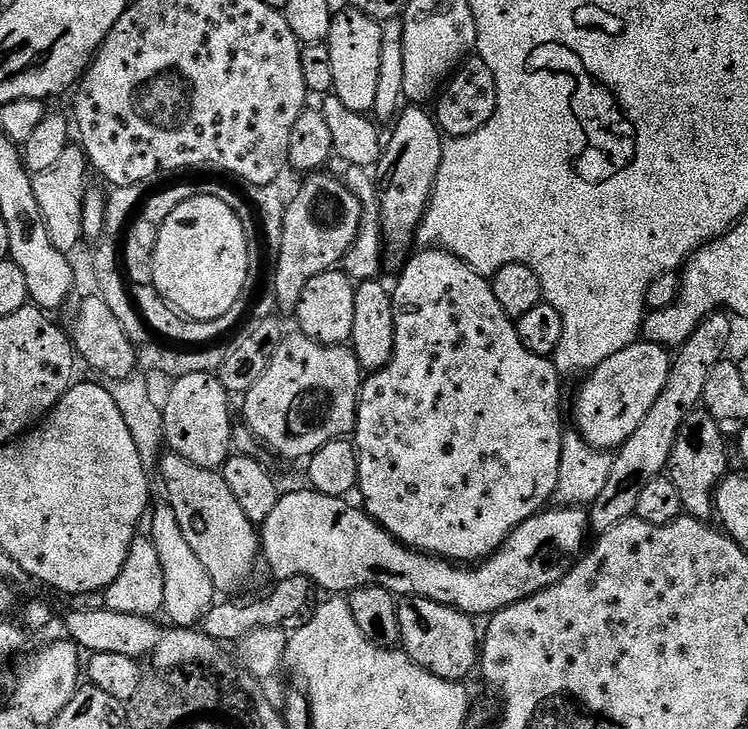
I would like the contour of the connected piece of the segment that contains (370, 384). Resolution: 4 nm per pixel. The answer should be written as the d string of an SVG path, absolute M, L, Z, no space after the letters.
M420 250L405 263L404 267L398 273L396 288L391 289L392 309L394 310L394 354L390 358L390 362L380 372L371 373L361 383L360 401L356 407L356 431L354 433L354 443L356 445L356 453L358 454L358 485L359 495L364 495L362 507L377 524L381 524L391 536L396 537L401 544L407 548L415 548L417 552L427 552L429 556L439 556L442 560L450 560L461 566L472 566L481 560L487 560L506 542L506 538L518 526L522 526L522 522L526 522L531 516L538 512L545 511L546 505L555 497L556 487L558 486L558 466L562 462L562 442L566 425L564 425L564 416L560 413L560 383L562 377L557 370L556 365L551 359L539 356L538 354L530 354L530 350L526 350L526 346L522 346L522 342L518 338L518 330L514 321L506 314L506 310L502 310L502 305L498 303L498 298L494 298L494 290L492 289L489 277L478 274L467 264L458 259L454 254L443 250Z

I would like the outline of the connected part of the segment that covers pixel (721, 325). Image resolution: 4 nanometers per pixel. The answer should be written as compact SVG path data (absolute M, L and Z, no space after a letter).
M723 311L712 313L690 334L685 344L680 345L672 356L672 369L666 378L666 386L662 386L662 394L658 394L658 402L650 406L650 414L642 418L642 423L621 448L615 449L611 457L612 469L610 478L602 494L590 506L590 528L599 534L618 526L618 522L631 520L636 515L638 497L648 483L654 478L665 475L670 458L670 450L674 450L674 442L678 438L678 426L682 426L684 417L701 407L706 390L706 381L710 370L725 359L728 343L732 340L731 315Z

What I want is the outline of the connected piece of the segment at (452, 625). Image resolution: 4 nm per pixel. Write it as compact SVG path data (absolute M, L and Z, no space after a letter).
M405 596L398 603L398 618L396 619L396 631L400 634L399 647L405 656L410 657L422 670L434 674L443 680L457 682L467 681L471 672L475 673L480 658L480 646L482 643L481 633L476 632L477 621L457 608L451 608L445 604L439 604L426 598L417 596Z

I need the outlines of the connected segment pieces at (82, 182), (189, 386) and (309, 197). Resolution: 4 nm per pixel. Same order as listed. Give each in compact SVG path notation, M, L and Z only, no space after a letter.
M70 146L58 163L50 166L50 170L38 172L33 175L34 198L38 198L38 206L42 206L42 218L46 222L46 230L50 234L50 242L58 246L65 254L79 246L80 240L85 239L82 226L82 206L84 205L84 193L90 187L90 165L84 149L79 146Z
M211 372L177 376L171 381L172 389L162 400L164 413L164 443L168 452L178 454L194 466L202 466L211 472L223 469L233 455L232 408L228 405L229 392L224 389L219 375Z
M321 170L309 175L301 183L298 198L290 202L290 210L284 219L280 231L278 247L280 253L276 256L276 273L272 276L272 288L276 291L274 300L281 309L295 309L298 298L302 298L302 286L314 278L314 274L322 274L337 267L343 261L345 254L354 246L360 233L360 223L364 221L364 208L359 198L348 189L347 184L339 176L333 176L331 171Z

